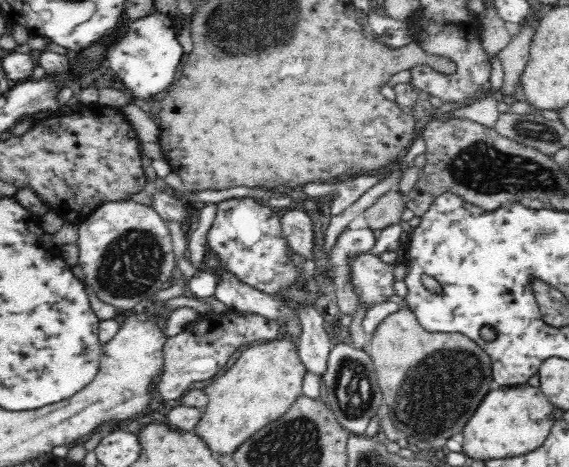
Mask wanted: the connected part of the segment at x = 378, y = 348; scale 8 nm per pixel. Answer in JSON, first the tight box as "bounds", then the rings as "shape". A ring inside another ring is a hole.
{"bounds":[369,307,493,442],"shape":[[[401,307],[390,313],[369,338],[372,358],[378,383],[385,400],[394,414],[395,426],[406,437],[433,442],[436,438],[451,438],[462,433],[466,422],[477,410],[493,382],[491,357],[473,341],[461,333],[427,332],[410,308]]]}

